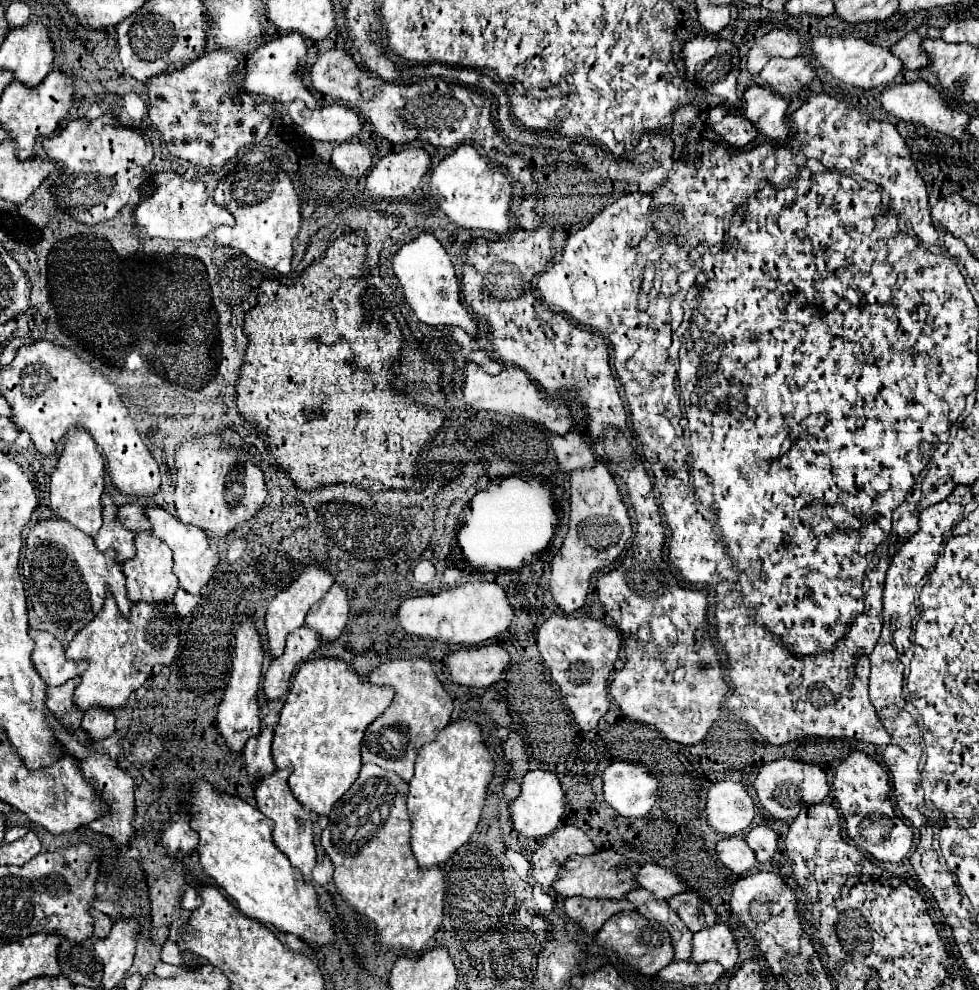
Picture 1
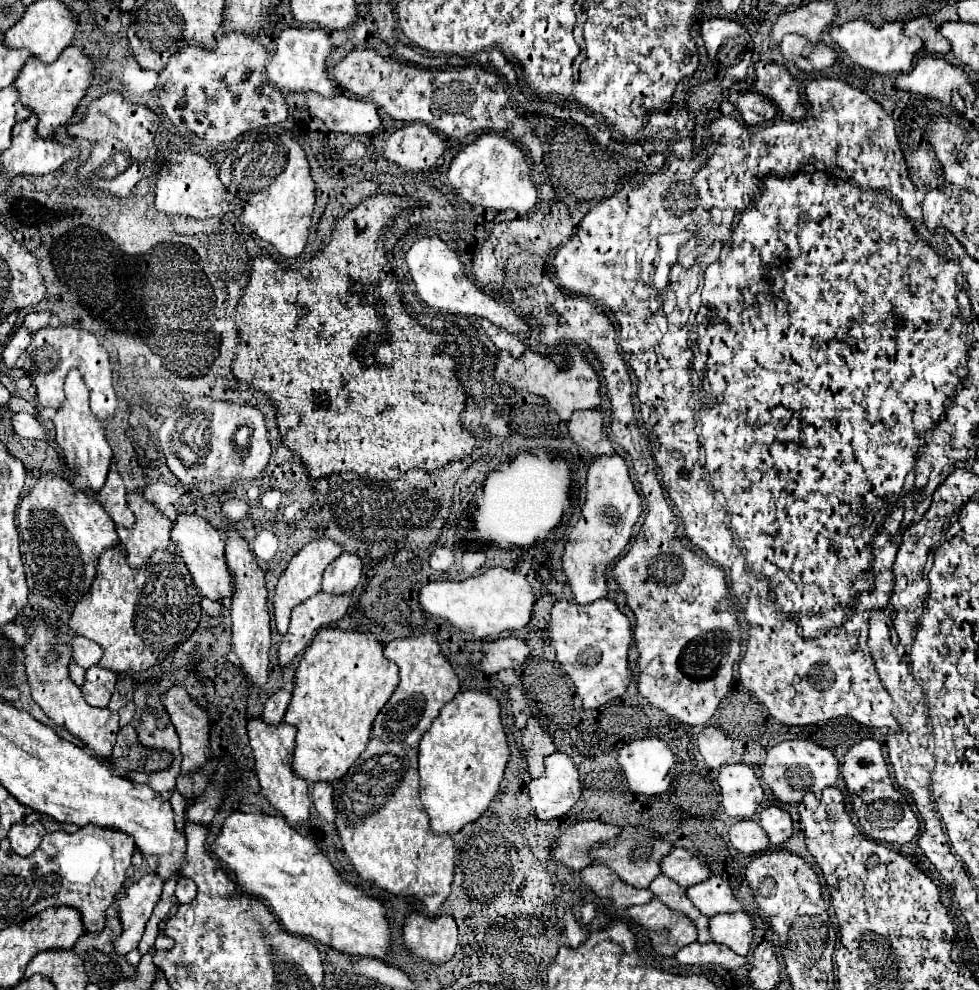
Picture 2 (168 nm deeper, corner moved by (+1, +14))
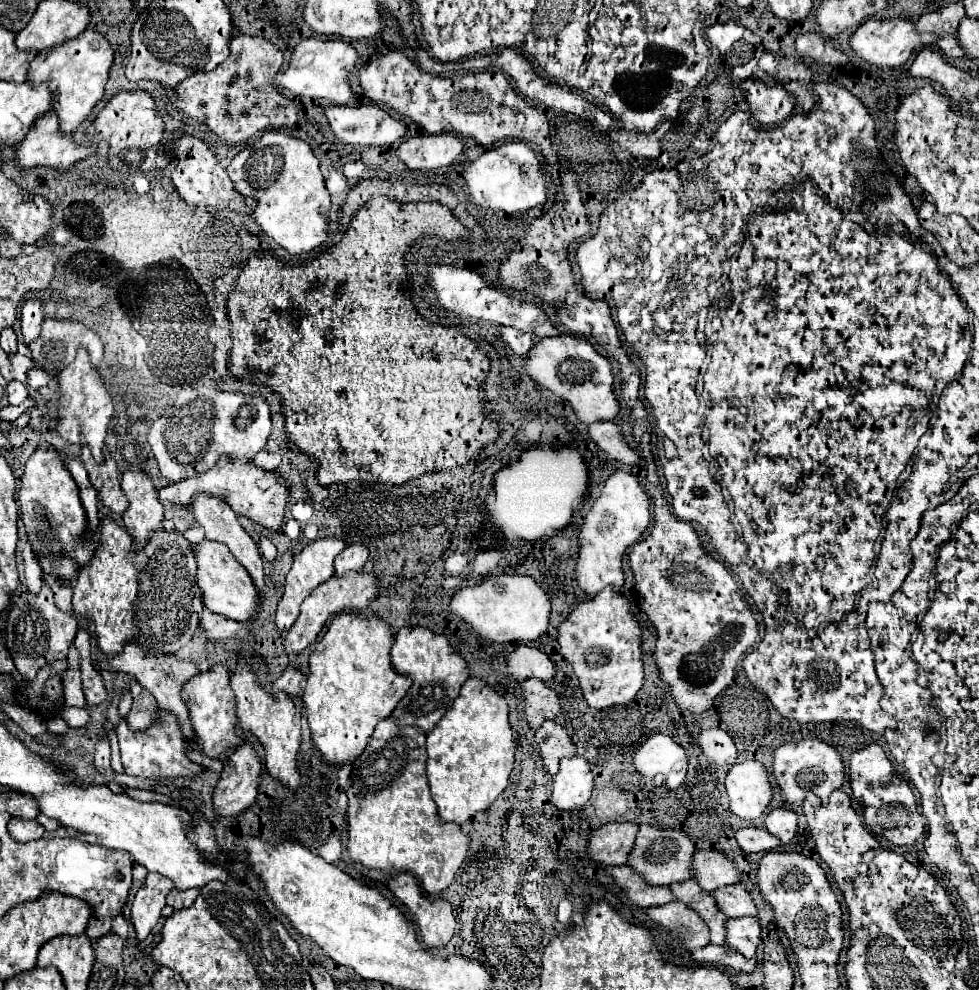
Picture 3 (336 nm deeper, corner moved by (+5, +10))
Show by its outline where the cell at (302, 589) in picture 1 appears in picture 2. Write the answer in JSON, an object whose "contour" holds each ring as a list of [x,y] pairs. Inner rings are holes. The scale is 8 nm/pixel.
{"contour":[[[314,540],[314,542],[308,542],[290,562],[288,562],[288,568],[284,570],[284,574],[280,576],[278,584],[276,584],[276,592],[274,592],[274,622],[276,622],[276,630],[280,634],[286,634],[288,630],[288,622],[290,622],[290,612],[294,606],[302,604],[304,600],[308,600],[310,596],[318,594],[320,592],[320,580],[322,580],[322,574],[326,570],[326,566],[336,560],[338,556],[342,554],[342,548],[340,544],[336,544],[334,540]]]}

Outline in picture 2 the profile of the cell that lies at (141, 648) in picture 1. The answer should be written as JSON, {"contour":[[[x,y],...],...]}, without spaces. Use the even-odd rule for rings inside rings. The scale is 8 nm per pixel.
{"contour":[[[110,548],[102,552],[92,590],[76,604],[68,624],[76,634],[100,644],[104,650],[100,668],[122,674],[144,672],[156,660],[166,658],[192,636],[200,614],[198,588],[192,584],[188,568],[174,562],[172,552],[158,550],[144,568],[136,570],[126,564],[122,548]]]}

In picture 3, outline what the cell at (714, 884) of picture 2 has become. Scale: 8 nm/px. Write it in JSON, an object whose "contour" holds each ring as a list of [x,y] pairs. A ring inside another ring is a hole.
{"contour":[[[732,884],[732,886],[724,886],[712,892],[712,896],[718,902],[718,908],[730,916],[730,918],[738,918],[738,916],[756,916],[758,908],[752,902],[748,890],[744,888],[744,884]]]}

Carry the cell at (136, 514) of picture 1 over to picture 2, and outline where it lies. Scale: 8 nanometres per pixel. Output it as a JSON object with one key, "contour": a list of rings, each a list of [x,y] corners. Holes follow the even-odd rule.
{"contour":[[[152,484],[152,486],[146,486],[146,488],[142,490],[142,494],[144,494],[144,498],[146,498],[150,504],[154,504],[154,506],[162,512],[166,506],[174,504],[186,490],[188,490],[188,488],[182,486],[182,484],[178,484],[178,486]]]}

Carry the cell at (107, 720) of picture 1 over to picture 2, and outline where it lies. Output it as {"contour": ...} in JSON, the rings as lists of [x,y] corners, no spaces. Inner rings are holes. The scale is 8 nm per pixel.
{"contour":[[[92,666],[86,670],[86,680],[84,680],[84,700],[94,706],[94,708],[106,708],[112,696],[116,684],[116,674],[110,670],[104,670],[100,666]]]}

